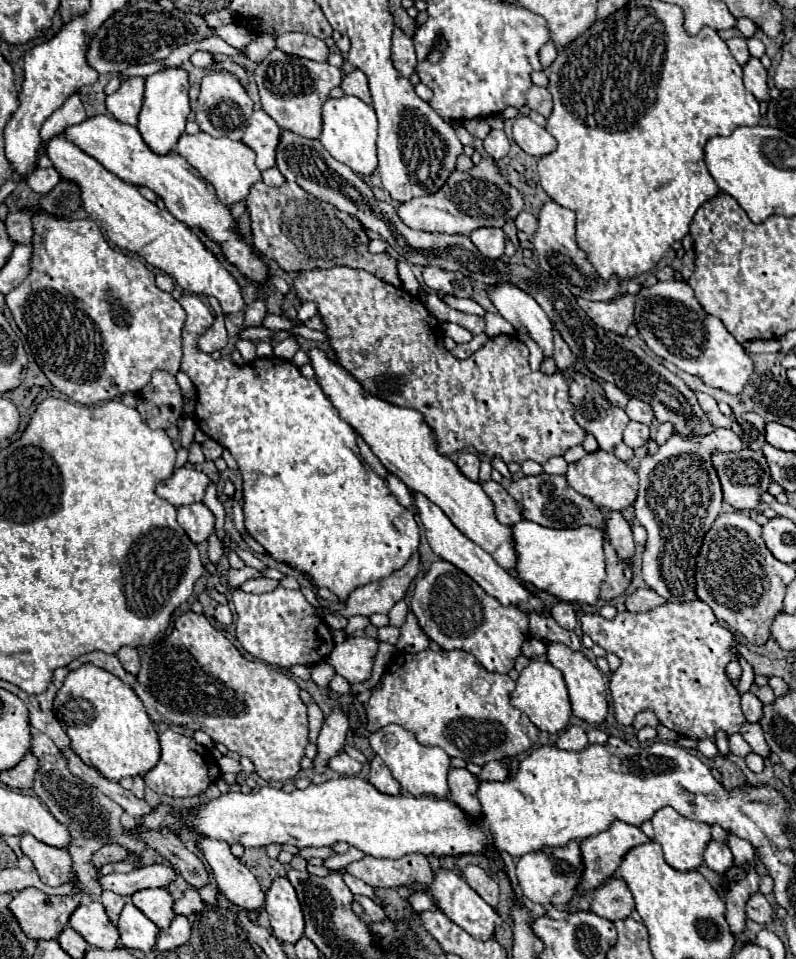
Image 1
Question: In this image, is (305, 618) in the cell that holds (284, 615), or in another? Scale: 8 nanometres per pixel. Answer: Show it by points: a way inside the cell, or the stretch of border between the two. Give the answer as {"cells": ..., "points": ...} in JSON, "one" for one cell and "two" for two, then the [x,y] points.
{"cells":"one","points":[[295,620]]}

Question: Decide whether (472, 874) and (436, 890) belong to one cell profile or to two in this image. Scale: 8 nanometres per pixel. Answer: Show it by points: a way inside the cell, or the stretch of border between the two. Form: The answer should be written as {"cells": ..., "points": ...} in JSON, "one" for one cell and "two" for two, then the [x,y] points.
{"cells":"two","points":[[462,874],[465,878],[465,881],[468,883],[468,886],[470,886],[472,890],[475,890],[490,906],[492,906],[492,908],[497,909]]}

